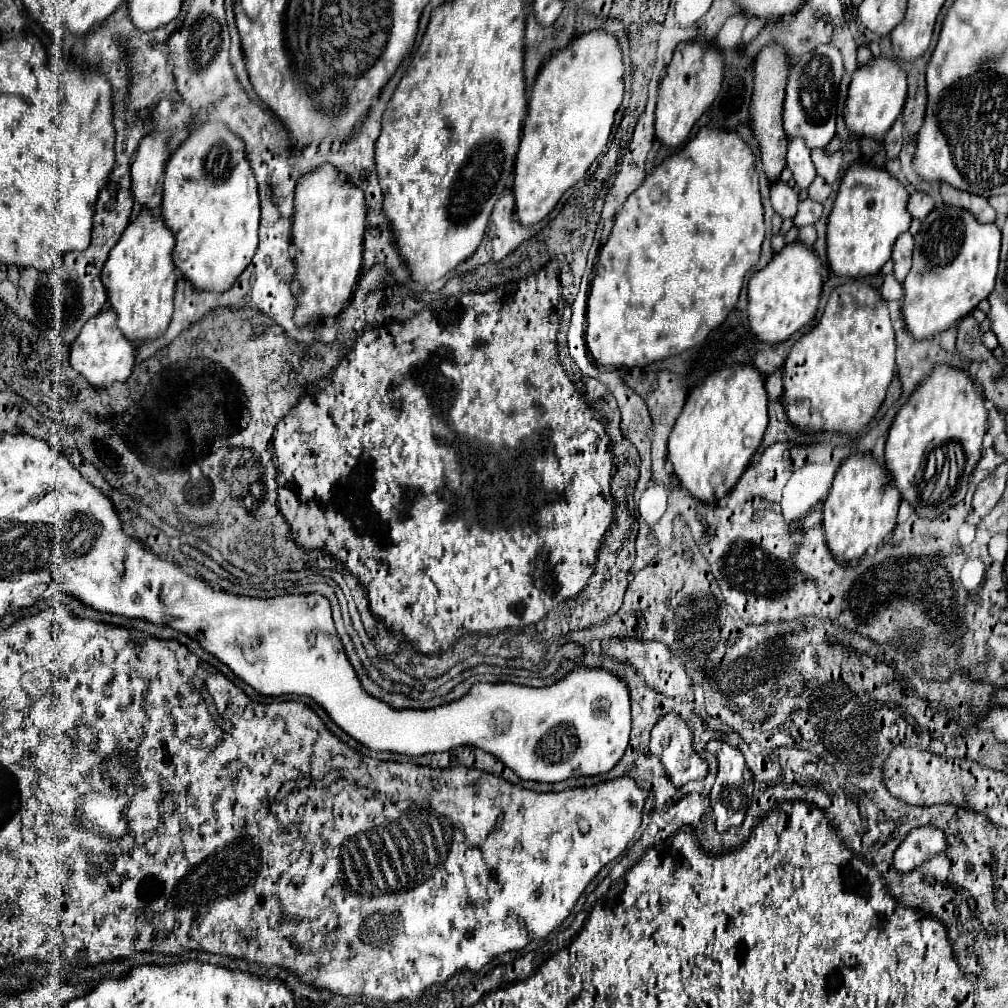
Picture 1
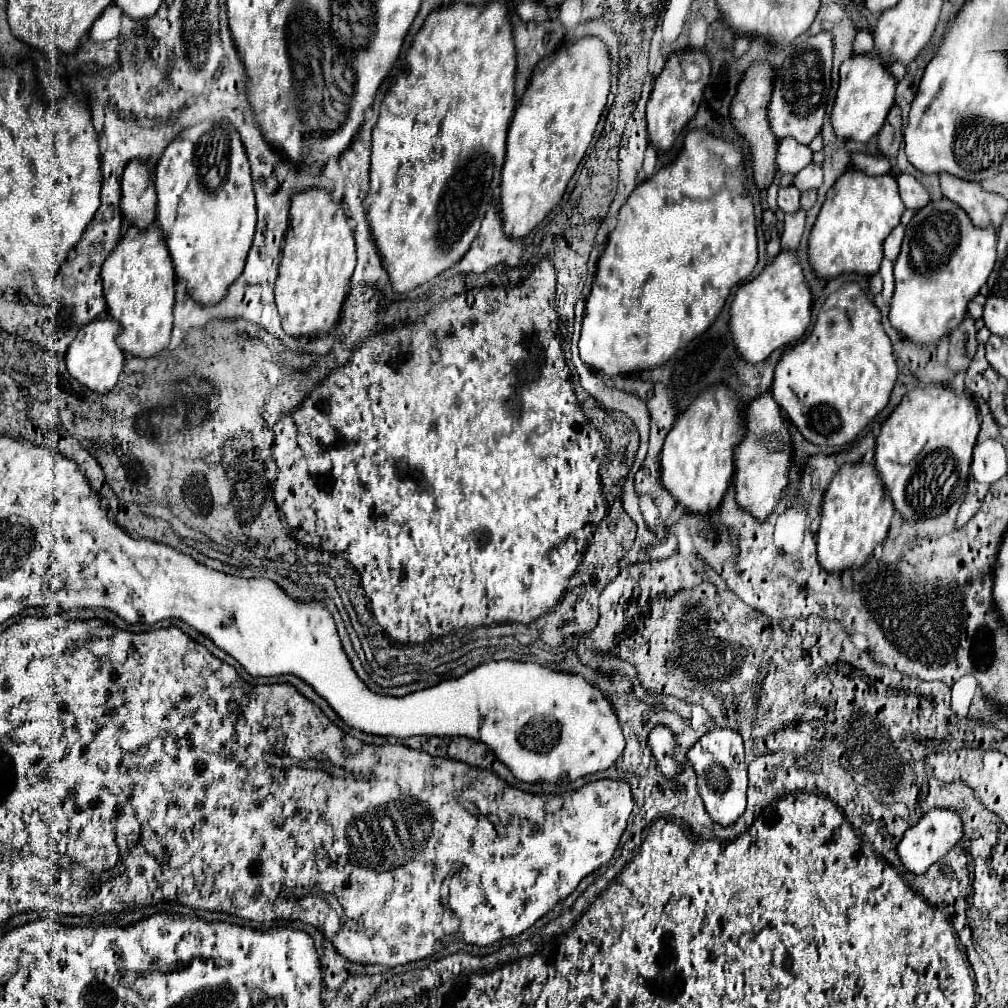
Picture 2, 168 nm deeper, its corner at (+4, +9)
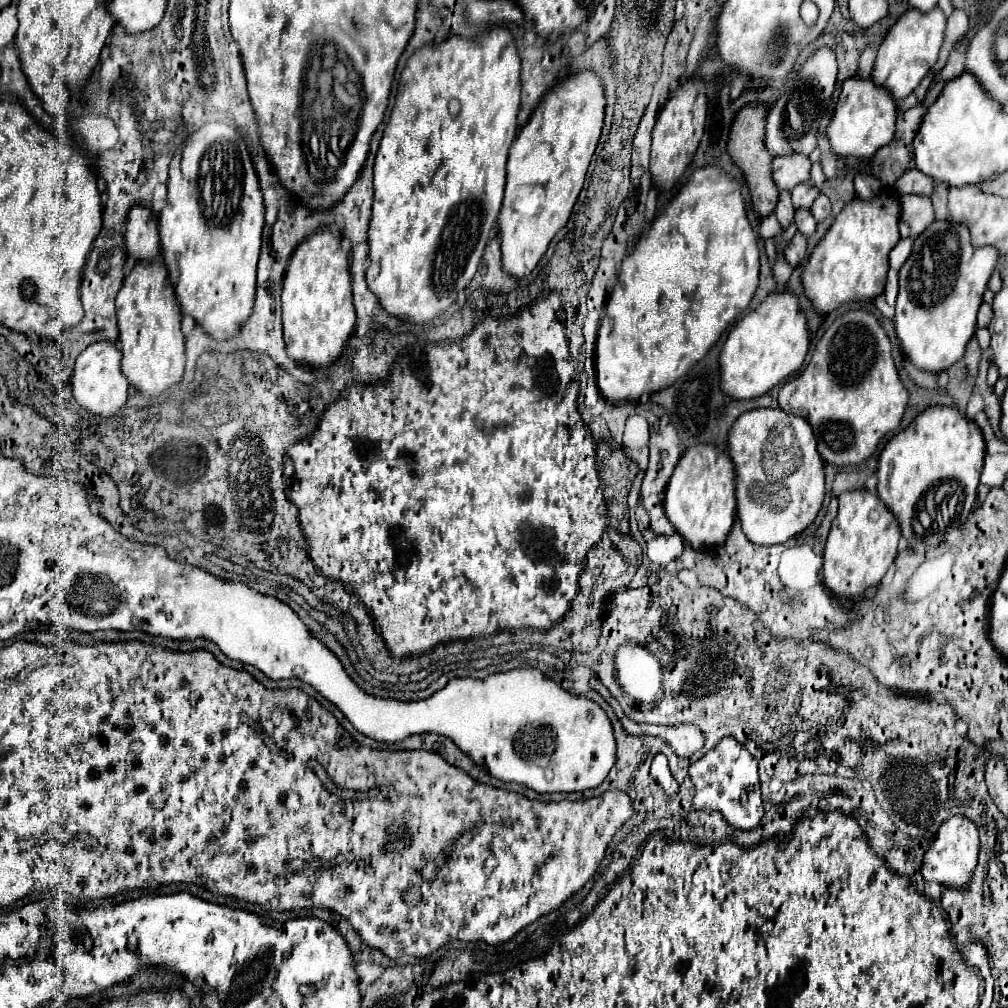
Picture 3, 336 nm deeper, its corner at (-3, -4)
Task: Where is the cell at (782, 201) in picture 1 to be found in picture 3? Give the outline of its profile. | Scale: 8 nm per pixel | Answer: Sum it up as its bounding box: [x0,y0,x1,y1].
[794,209,816,237]

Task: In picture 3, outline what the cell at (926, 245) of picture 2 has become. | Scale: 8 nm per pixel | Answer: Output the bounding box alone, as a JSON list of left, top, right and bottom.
[894,221,998,373]

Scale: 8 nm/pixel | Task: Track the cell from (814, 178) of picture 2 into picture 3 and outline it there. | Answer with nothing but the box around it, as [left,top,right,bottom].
[792,183,820,209]

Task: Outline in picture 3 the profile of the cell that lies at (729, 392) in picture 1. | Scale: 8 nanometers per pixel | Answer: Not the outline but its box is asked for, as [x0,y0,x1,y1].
[664,445,736,551]

